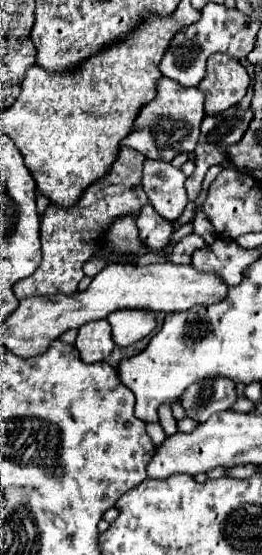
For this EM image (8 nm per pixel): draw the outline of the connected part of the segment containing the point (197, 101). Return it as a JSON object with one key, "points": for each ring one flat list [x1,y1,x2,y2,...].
{"points":[[160,77,156,97,140,109,132,131,120,141,120,145,136,149,148,159,172,161,178,153,192,151,196,147,202,119,204,119,204,95,198,91,198,87,184,87,174,79]]}

